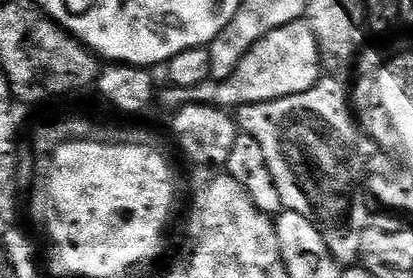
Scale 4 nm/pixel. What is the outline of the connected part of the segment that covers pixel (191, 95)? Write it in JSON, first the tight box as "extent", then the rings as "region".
{"extent":[162,20,322,110],"region":[[[295,20],[270,34],[266,34],[266,38],[262,38],[262,42],[258,42],[250,49],[242,58],[242,62],[225,80],[213,78],[202,82],[202,86],[194,86],[193,88],[168,86],[165,92],[163,89],[162,100],[164,96],[164,104],[166,107],[172,108],[171,110],[179,110],[185,104],[205,104],[211,108],[239,110],[245,108],[248,104],[269,104],[272,100],[303,97],[305,94],[311,93],[308,91],[319,82],[320,76],[322,77],[322,69],[320,66],[318,38],[314,38],[314,30],[310,30],[307,20]]]}

